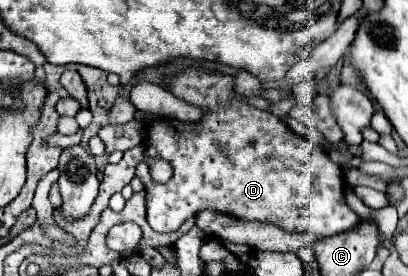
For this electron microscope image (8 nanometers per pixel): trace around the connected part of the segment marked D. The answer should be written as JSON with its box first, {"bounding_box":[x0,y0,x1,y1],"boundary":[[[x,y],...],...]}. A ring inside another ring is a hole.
{"bounding_box":[136,70,360,236],"boundary":[[[186,70],[178,78],[172,78],[170,92],[188,104],[204,108],[206,114],[204,120],[196,124],[180,120],[156,120],[144,132],[146,158],[168,160],[174,170],[166,184],[152,184],[150,166],[146,160],[136,168],[136,176],[144,182],[146,188],[150,228],[156,232],[176,232],[186,218],[196,216],[208,208],[246,220],[270,222],[284,228],[286,232],[314,232],[318,236],[334,236],[358,226],[360,216],[344,202],[344,176],[340,166],[328,158],[324,149],[323,152],[316,150],[306,138],[292,132],[280,118],[244,104],[240,96],[232,92],[232,82],[232,76],[222,78],[220,74],[208,74],[202,70]]]}

